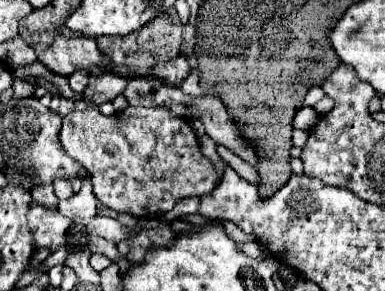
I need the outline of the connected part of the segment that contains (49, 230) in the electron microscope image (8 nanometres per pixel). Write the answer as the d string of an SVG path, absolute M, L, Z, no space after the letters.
M32 205L28 211L28 227L32 231L34 247L54 253L62 245L68 245L72 221L60 211L48 211L44 207Z

